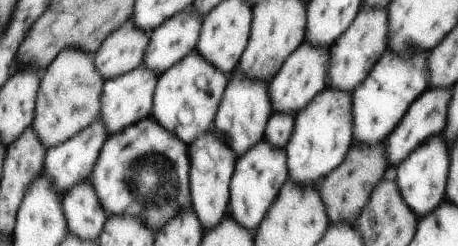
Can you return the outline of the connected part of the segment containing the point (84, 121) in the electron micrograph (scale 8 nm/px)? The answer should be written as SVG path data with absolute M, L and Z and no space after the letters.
M80 48L63 50L42 76L33 126L40 142L50 149L75 137L98 120L106 80L96 66L94 54Z

